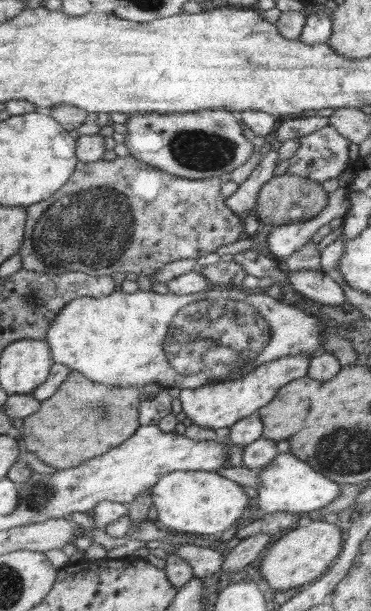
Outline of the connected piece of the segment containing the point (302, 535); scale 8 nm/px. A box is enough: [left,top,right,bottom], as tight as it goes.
[259,521,342,591]

